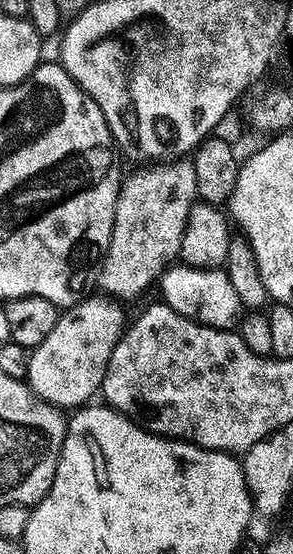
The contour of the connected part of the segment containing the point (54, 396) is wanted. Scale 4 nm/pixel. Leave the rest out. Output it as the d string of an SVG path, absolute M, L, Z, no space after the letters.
M109 297L98 298L80 298L66 308L53 325L53 333L30 352L25 382L38 399L54 407L78 409L100 394L109 357L113 357L113 349L123 336L125 319L123 323L122 306Z

